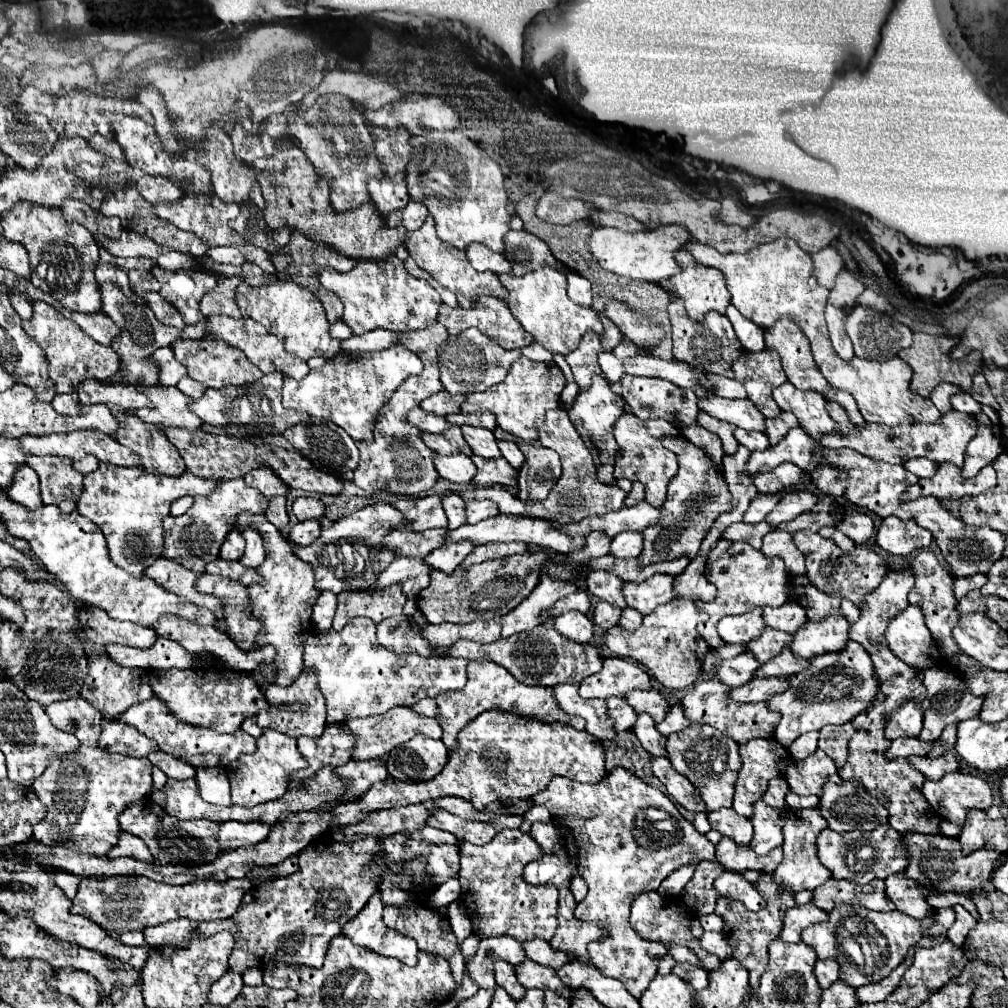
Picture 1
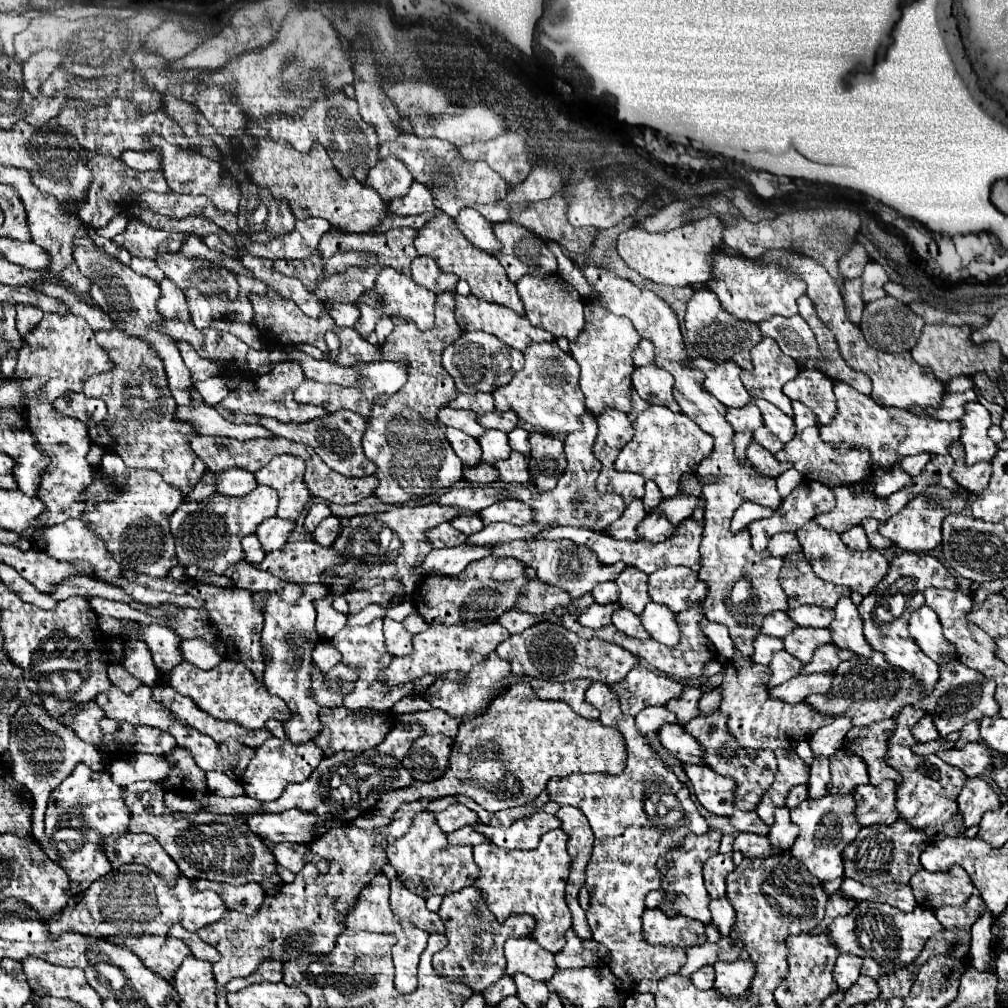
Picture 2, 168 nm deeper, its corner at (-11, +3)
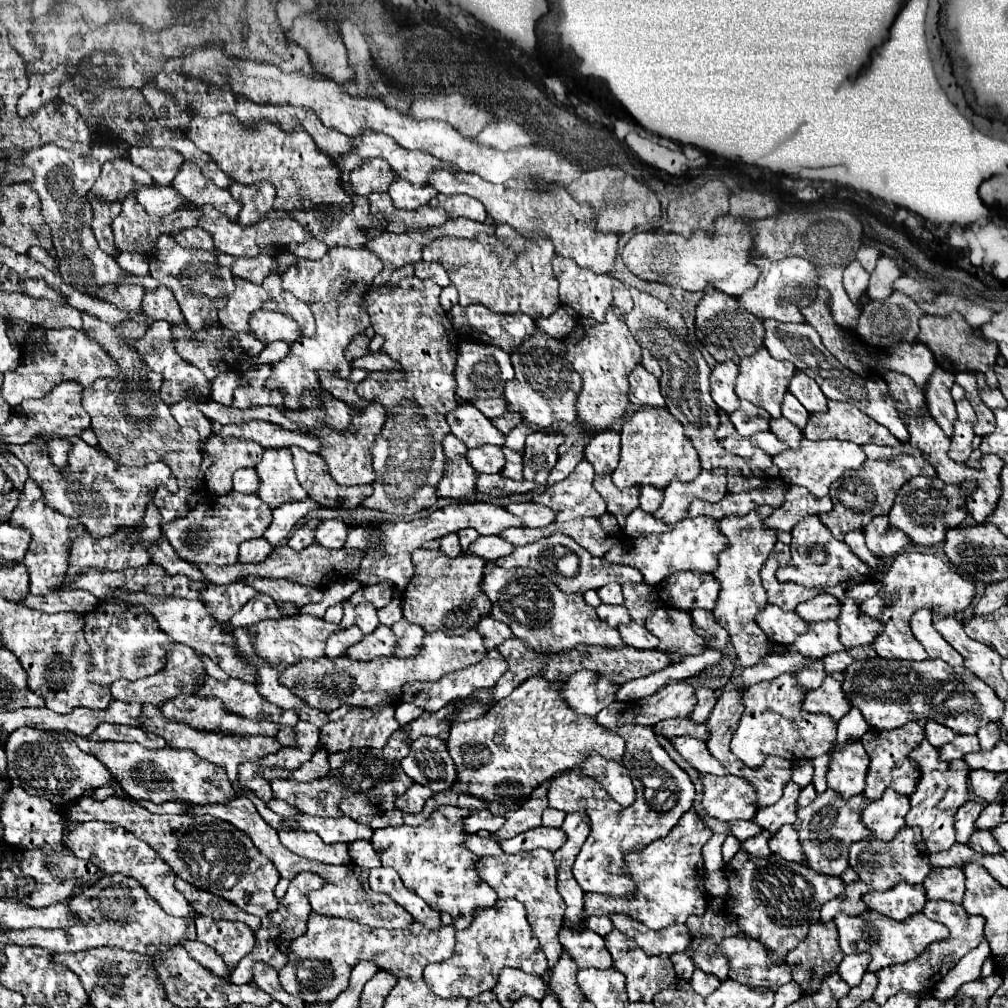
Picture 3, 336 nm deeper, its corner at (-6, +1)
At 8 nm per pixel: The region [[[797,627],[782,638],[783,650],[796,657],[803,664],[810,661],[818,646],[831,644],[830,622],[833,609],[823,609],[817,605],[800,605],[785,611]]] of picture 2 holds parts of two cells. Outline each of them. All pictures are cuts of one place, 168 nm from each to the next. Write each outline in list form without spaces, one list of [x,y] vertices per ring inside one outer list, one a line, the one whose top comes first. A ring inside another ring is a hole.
[[[800,605],[785,611],[797,627],[829,628],[834,616],[833,609],[823,609],[817,605]]]
[[[795,627],[782,638],[783,650],[796,657],[803,664],[810,661],[818,646],[831,644],[830,628]]]

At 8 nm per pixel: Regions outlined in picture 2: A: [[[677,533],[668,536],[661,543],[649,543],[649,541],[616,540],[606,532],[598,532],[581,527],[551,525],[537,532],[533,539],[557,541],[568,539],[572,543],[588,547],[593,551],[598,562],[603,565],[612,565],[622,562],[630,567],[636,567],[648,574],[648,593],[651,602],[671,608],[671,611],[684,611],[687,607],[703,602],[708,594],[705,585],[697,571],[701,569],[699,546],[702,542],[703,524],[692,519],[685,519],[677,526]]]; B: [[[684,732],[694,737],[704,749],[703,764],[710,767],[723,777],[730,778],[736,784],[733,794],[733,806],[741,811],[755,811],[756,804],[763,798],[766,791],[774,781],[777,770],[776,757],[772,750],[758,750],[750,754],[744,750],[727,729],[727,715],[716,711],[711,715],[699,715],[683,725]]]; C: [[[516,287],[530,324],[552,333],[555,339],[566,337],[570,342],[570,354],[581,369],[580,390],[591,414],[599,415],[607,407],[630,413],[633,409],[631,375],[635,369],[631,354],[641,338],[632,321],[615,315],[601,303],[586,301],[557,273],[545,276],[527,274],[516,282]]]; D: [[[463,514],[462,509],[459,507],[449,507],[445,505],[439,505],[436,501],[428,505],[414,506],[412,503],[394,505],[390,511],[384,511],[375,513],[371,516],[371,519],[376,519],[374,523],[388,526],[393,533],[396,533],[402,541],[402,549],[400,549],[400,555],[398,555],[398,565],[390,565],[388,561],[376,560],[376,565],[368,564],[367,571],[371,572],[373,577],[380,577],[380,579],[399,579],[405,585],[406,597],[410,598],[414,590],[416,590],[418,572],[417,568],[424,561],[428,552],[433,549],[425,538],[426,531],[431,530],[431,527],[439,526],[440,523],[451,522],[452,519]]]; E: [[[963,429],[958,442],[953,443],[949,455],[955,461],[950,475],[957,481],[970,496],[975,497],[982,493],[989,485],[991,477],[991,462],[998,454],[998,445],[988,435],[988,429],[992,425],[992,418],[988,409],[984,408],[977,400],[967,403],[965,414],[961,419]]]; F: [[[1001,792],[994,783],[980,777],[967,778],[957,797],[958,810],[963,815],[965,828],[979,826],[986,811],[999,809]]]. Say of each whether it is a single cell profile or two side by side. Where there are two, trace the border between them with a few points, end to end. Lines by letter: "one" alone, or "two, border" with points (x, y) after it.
A: two, border (696, 571), (683, 565), (664, 566), (654, 570), (649, 576)
B: one
C: two, border (586, 301), (583, 307), (585, 319), (583, 329), (570, 342)
D: one
E: two, border (958, 440), (964, 449), (964, 461), (968, 466), (979, 460), (990, 462)
F: one

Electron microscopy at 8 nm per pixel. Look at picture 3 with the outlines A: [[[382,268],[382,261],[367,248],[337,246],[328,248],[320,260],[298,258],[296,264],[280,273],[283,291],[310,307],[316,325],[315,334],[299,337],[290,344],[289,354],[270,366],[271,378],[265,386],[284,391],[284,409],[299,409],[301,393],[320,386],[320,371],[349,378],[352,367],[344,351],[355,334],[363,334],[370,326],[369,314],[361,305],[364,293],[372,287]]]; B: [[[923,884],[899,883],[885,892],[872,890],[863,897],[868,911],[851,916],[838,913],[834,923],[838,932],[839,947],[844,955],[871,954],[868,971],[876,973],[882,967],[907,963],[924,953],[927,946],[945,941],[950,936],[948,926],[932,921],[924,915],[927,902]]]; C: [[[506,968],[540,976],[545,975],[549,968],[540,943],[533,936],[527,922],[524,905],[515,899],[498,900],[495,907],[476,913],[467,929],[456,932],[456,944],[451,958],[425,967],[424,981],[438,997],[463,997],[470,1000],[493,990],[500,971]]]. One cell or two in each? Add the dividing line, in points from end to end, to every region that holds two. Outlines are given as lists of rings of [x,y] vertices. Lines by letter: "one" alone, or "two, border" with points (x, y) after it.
A: one
B: two, border (868, 910), (874, 909), (885, 916), (899, 921), (916, 912), (923, 912)
C: one

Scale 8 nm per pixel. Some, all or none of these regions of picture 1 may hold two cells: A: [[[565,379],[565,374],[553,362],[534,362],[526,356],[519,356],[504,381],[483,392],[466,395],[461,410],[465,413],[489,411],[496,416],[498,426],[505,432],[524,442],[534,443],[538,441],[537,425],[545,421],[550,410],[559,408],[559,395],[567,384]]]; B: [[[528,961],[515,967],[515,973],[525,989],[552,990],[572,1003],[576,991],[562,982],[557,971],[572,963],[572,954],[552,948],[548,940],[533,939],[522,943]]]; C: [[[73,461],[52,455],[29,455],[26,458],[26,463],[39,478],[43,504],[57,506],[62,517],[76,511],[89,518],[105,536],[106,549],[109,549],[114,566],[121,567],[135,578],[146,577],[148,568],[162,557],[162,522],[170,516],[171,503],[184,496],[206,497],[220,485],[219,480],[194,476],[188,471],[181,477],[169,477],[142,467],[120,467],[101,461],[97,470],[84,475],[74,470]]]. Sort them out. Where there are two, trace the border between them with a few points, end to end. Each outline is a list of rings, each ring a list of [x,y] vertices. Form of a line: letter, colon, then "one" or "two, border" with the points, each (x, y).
A: one
B: two, border (528, 959), (530, 958), (556, 971)
C: two, border (84, 475), (81, 490), (75, 502), (76, 510)

